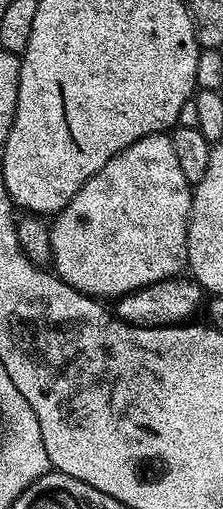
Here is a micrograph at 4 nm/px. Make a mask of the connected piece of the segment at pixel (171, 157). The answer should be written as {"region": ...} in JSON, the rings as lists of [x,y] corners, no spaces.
{"region":[[[156,133],[139,139],[103,163],[103,167],[75,191],[69,206],[52,218],[49,226],[52,272],[94,299],[116,299],[156,281],[178,276],[189,260],[187,235],[192,206],[193,189],[189,181],[183,179],[183,170],[179,168],[169,136]]]}

